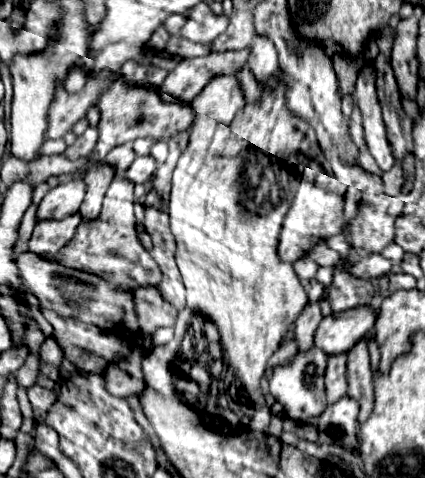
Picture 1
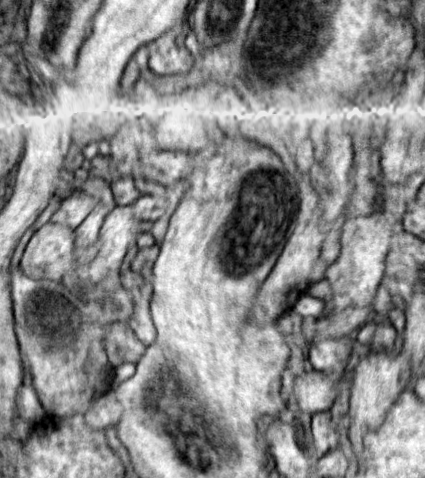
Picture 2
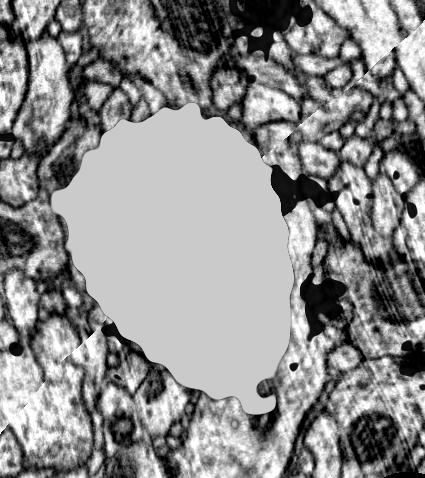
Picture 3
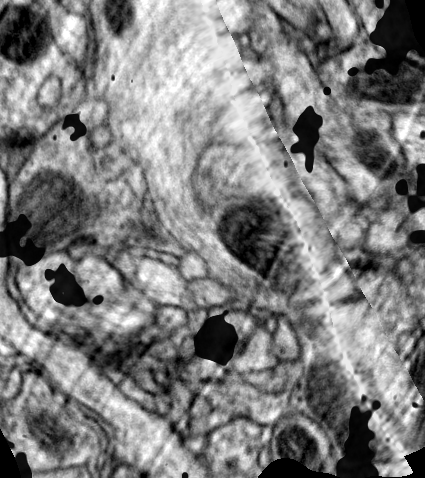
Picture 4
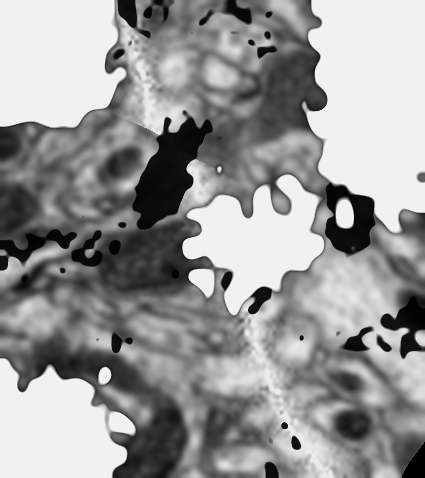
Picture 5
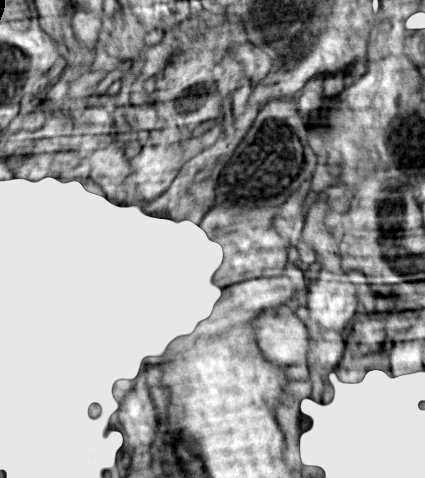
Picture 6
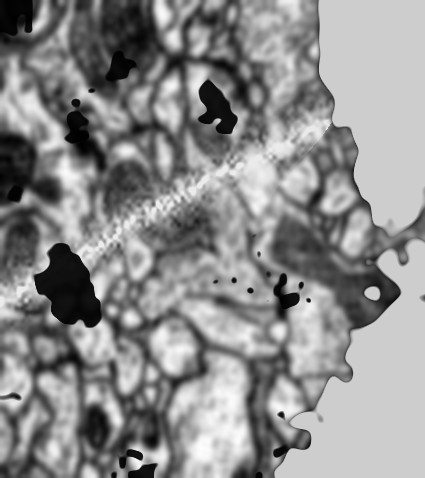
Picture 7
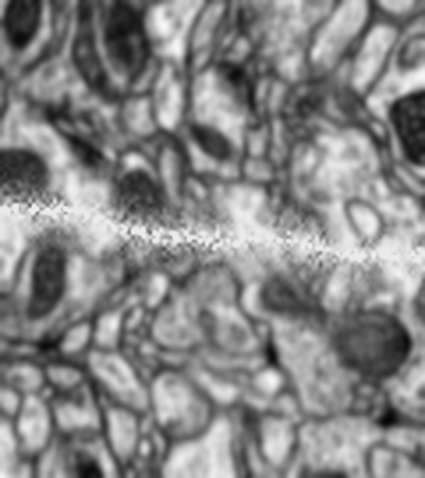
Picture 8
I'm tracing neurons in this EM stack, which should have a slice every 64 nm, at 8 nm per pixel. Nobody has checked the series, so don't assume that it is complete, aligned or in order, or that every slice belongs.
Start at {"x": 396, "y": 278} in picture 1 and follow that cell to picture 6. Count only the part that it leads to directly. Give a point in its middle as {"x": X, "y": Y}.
{"x": 393, "y": 323}

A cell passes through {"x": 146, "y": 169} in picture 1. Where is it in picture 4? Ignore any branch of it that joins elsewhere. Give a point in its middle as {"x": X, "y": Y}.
{"x": 204, "y": 294}

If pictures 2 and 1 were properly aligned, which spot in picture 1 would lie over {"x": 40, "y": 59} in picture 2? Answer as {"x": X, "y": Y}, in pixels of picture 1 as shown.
{"x": 8, "y": 36}

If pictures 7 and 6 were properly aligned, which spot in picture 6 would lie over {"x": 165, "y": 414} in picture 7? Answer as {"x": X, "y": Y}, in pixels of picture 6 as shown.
{"x": 288, "y": 409}

